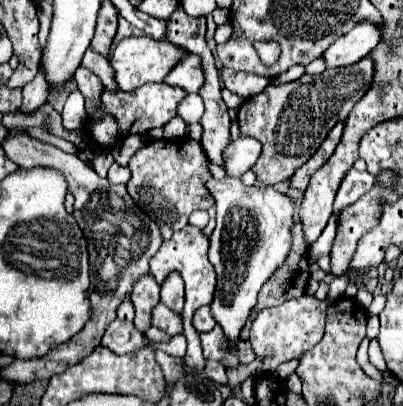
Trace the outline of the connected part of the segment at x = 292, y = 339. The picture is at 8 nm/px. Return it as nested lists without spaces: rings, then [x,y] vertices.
[[[334,278],[332,284],[330,284],[330,290],[328,290],[330,296],[326,300],[318,300],[314,296],[304,294],[302,298],[288,300],[282,306],[264,308],[256,316],[256,320],[252,324],[252,330],[250,330],[250,344],[252,344],[254,352],[256,352],[256,356],[264,356],[266,358],[264,368],[260,372],[272,374],[278,364],[282,364],[286,360],[292,360],[292,358],[298,358],[304,352],[308,352],[310,348],[314,348],[324,336],[326,308],[330,306],[332,300],[338,300],[344,294],[346,286],[348,286],[348,282],[340,282],[340,278]]]

